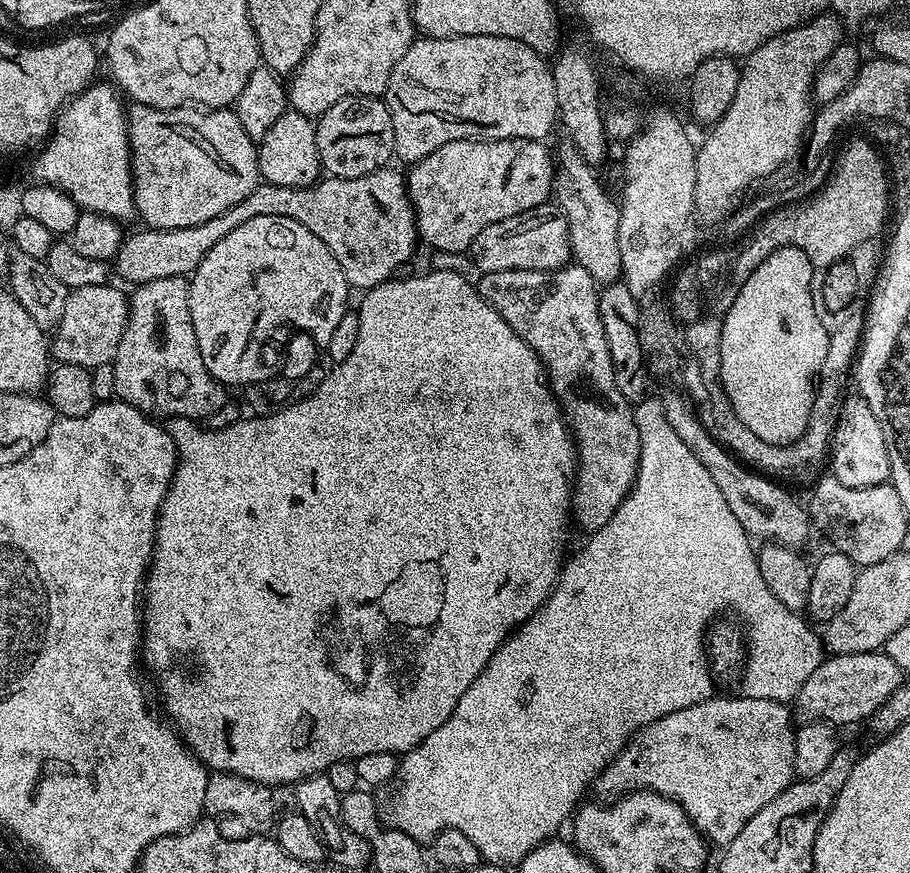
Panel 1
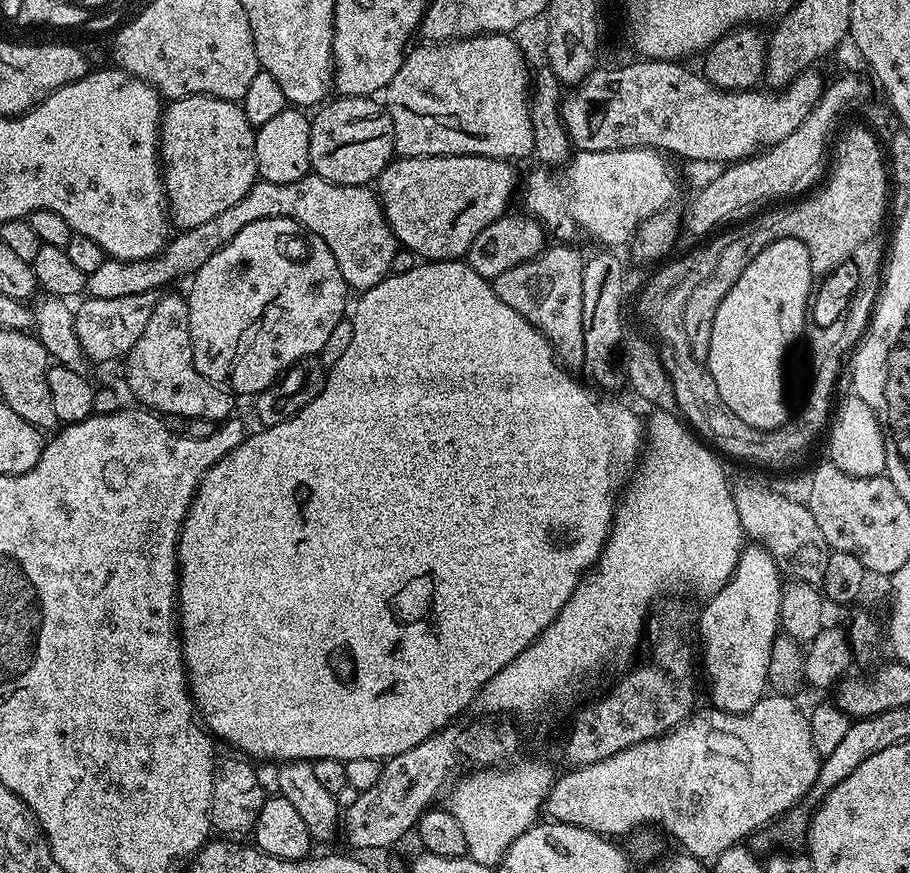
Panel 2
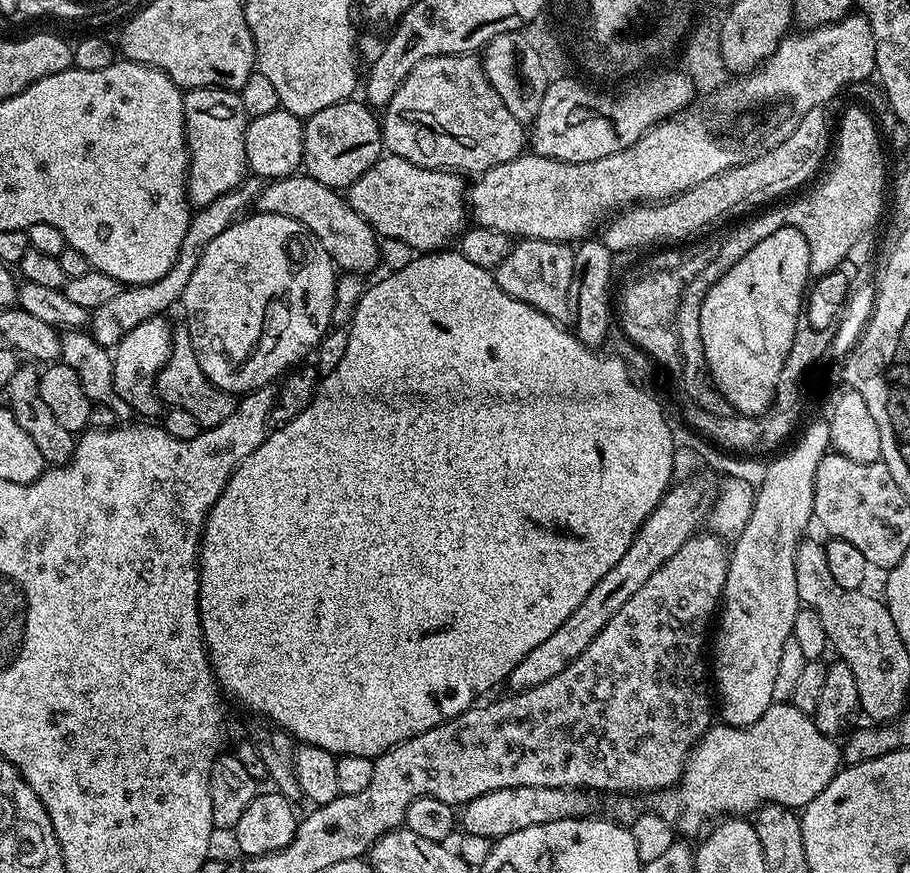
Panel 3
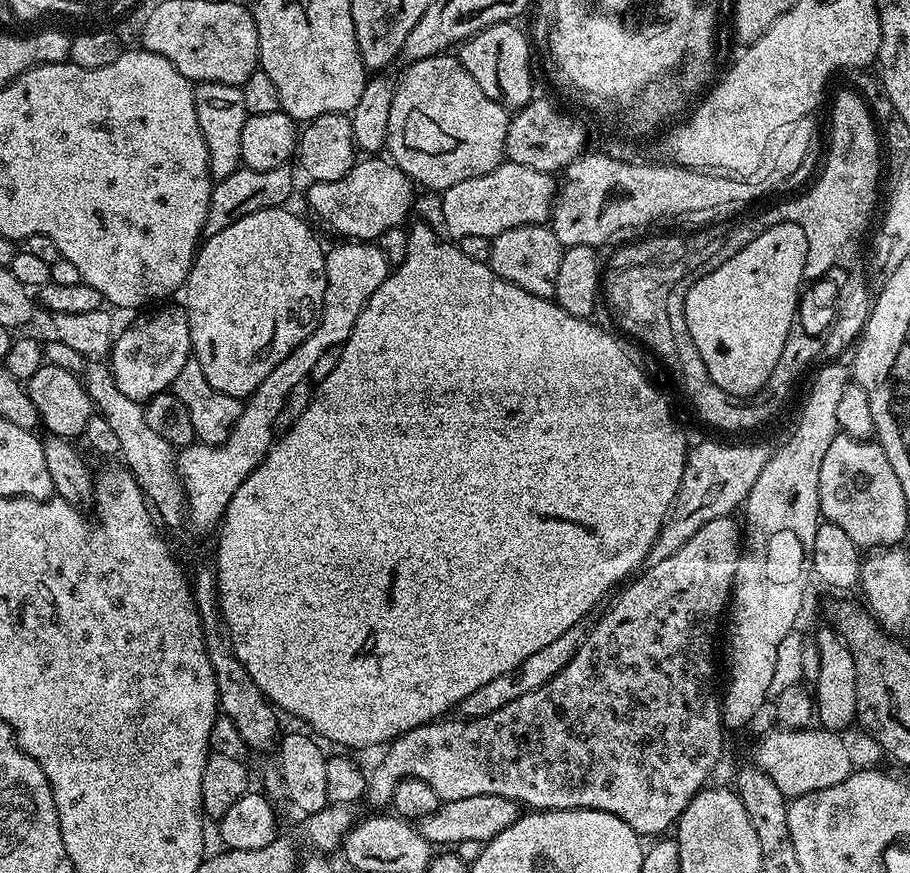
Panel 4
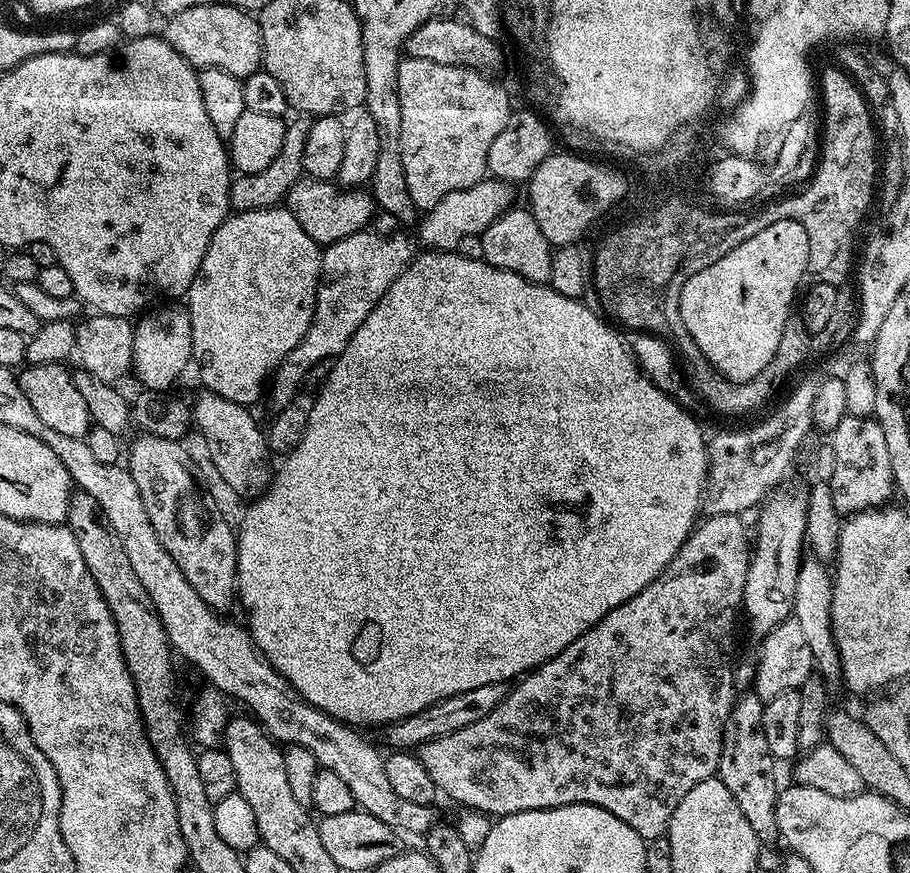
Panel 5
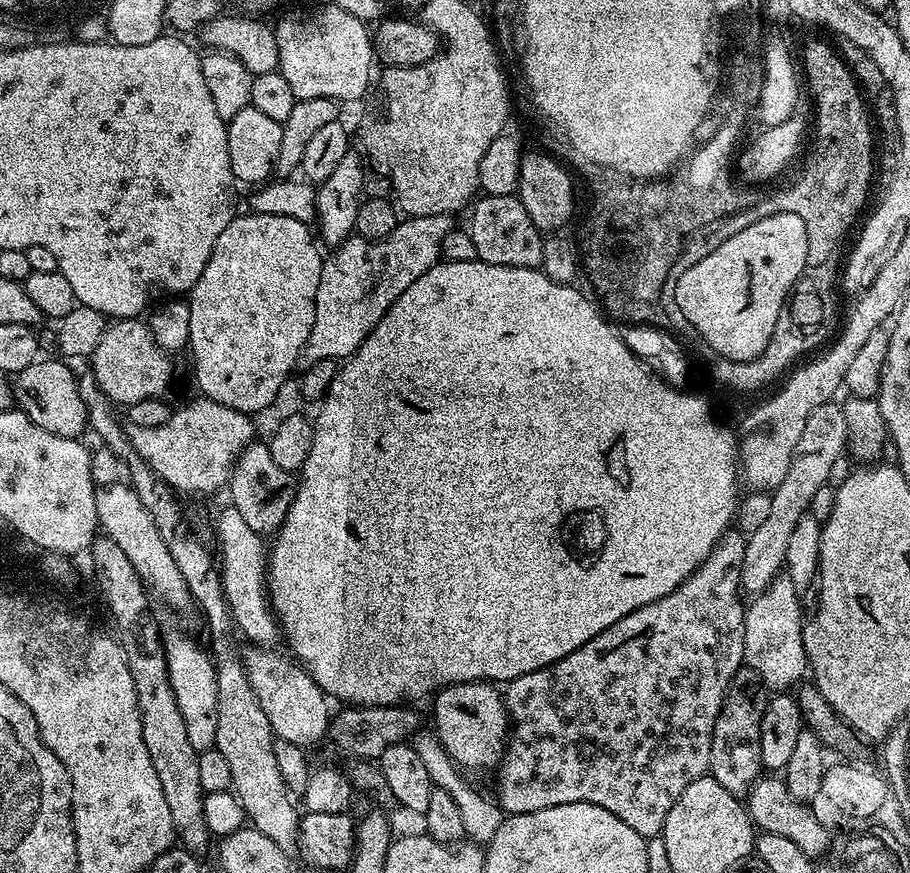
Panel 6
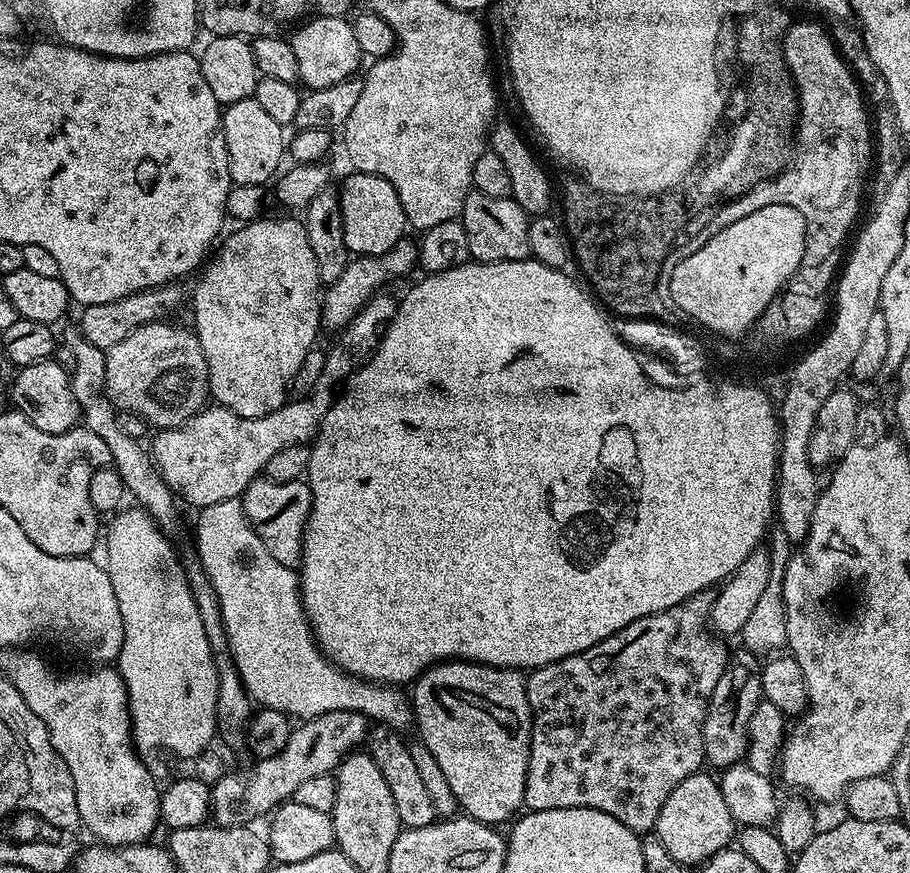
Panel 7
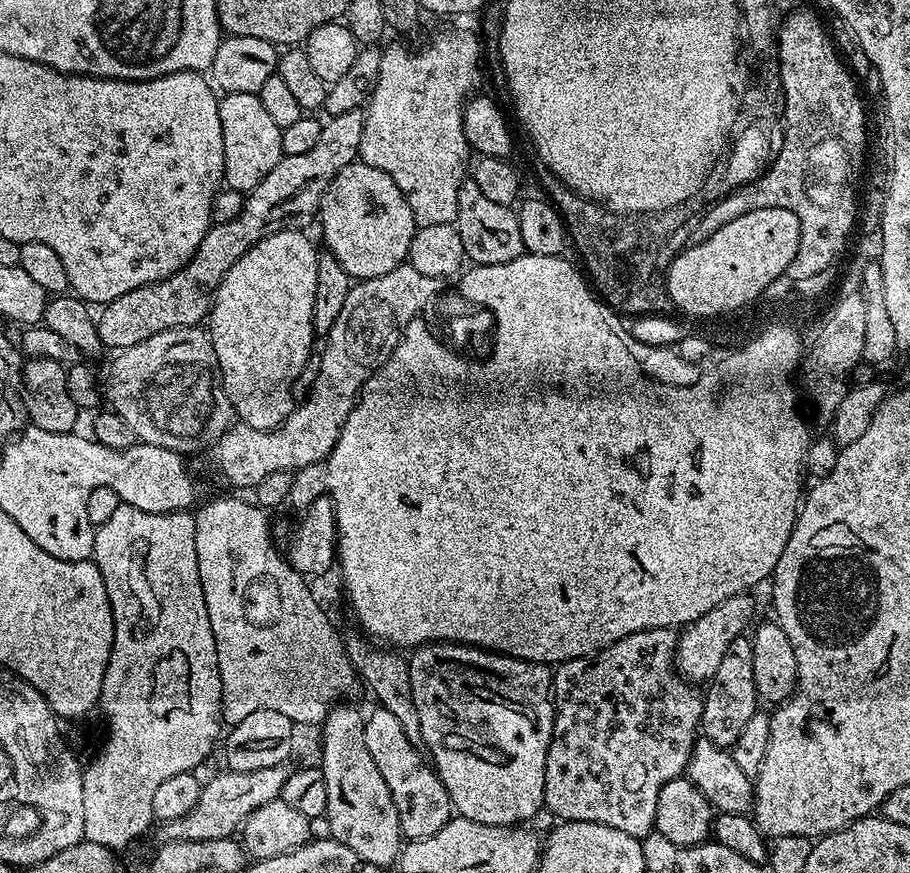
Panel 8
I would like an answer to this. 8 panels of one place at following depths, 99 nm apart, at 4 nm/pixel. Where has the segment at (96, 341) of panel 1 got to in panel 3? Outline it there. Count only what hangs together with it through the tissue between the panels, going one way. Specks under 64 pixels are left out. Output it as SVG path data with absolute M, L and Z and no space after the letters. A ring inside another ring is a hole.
M246 178L234 190L222 194L214 202L199 209L188 223L186 238L182 238L182 246L174 266L170 266L170 270L165 276L158 278L158 282L125 287L117 296L110 298L110 302L91 309L91 336L102 347L109 350L115 349L116 345L122 342L123 336L129 334L130 330L133 330L139 323L167 313L166 310L171 304L179 305L184 298L186 282L190 282L190 274L194 274L194 270L198 266L198 258L202 258L204 248L210 246L210 242L214 242L214 238L218 238L218 234L222 234L222 230L226 230L230 225L236 223L255 205L256 199L260 197L261 187L259 179Z

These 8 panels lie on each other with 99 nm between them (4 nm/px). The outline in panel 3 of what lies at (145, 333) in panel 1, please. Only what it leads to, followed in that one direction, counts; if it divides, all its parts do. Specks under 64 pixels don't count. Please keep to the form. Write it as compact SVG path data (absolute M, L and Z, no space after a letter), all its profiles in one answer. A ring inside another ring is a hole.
M180 326L180 329L177 327L173 331L172 352L164 368L156 376L155 391L159 393L165 405L190 410L190 414L198 418L201 429L213 428L226 422L226 418L230 418L230 414L234 414L236 409L237 397L231 392L224 392L218 386L214 386L206 378L206 374L202 374L198 366L198 358L192 349L192 339L187 327L184 326Z

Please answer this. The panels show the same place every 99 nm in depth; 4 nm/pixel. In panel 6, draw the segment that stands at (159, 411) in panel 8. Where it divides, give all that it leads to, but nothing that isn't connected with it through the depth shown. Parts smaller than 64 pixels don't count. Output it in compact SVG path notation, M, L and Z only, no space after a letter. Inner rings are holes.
M120 318L115 322L109 323L105 327L102 338L98 342L95 350L90 357L90 375L102 386L104 393L112 399L113 405L127 406L134 402L142 402L142 398L158 396L167 397L168 387L172 384L172 364L168 361L169 353L164 351L156 344L152 337L152 329L140 318Z

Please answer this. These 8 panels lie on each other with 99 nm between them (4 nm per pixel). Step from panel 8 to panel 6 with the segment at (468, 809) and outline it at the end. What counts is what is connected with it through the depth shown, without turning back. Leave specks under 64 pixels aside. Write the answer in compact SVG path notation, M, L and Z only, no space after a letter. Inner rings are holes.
M483 680L451 684L435 693L432 702L431 727L456 767L460 770L469 768L472 772L495 769L504 757L510 735L508 708L504 705L501 689L495 683Z

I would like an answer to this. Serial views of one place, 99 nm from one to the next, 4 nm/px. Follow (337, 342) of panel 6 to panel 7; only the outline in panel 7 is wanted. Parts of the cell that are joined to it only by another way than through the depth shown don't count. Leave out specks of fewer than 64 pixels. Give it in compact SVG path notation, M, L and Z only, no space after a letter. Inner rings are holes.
M411 239L399 240L386 254L381 256L356 256L349 259L346 270L342 270L342 278L338 282L327 285L322 296L322 307L320 309L320 319L325 329L333 328L339 330L345 328L355 317L356 313L381 291L383 284L388 284L391 280L400 280L413 267L418 264L418 248Z

